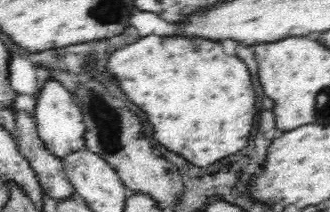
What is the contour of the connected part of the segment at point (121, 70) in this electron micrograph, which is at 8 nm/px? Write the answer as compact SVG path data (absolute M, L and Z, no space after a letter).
M146 35L133 43L123 44L111 55L105 69L121 81L129 99L149 113L155 137L161 144L195 165L209 165L243 149L259 125L261 107L251 69L238 53L227 55L221 40L202 35Z

